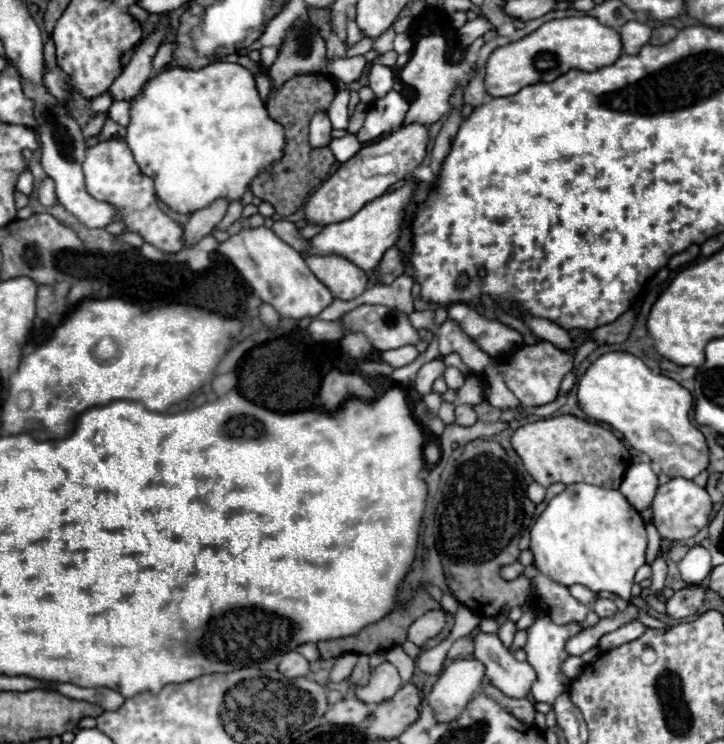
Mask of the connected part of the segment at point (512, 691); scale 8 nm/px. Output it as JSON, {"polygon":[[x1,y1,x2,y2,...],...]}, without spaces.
{"polygon":[[480,632,474,638,474,658,486,666,484,678,510,698,526,698,536,672,528,662,518,662,496,634]]}

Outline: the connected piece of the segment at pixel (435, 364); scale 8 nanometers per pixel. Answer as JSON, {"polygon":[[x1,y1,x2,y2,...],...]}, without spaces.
{"polygon":[[436,358,436,360,424,364,424,366,418,370,418,374,416,374,414,390,416,390,420,396,430,394,430,392,432,392,432,382,434,382,438,376,442,376,442,372,444,372,444,362,442,362,442,358]]}

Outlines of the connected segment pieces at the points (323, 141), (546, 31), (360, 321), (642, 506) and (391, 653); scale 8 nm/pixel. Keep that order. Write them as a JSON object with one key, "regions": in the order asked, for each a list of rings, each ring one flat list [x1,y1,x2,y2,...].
{"regions":[[[318,112,310,122,310,144,314,148,330,144,330,120,326,112]],[[592,16,562,18,542,24,530,36,506,44,492,52,486,64,486,90,490,96,512,96,524,86,536,82,552,82,572,68,594,72,614,64,622,54,622,40,614,28,600,24]],[[358,306,342,316,346,332,364,332,380,352,406,344,418,346,420,334,404,312,388,306]],[[640,462,640,464,632,464,622,480,620,492,626,496,626,500,638,510,646,510,656,494,658,488,658,478,652,472,648,462]],[[394,646,394,648,386,650,384,656,386,656,386,660,388,660,390,664,394,664,394,666,398,668,400,678,402,678,404,682,408,682,410,676,412,676,412,672,414,672,414,660,412,660,400,646]]]}

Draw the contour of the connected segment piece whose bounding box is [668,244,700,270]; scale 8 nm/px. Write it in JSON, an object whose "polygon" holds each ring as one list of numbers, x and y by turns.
{"polygon":[[693,244,684,252,674,255,670,258,668,267,671,270,678,270,693,261,695,261,700,256,700,246]]}

